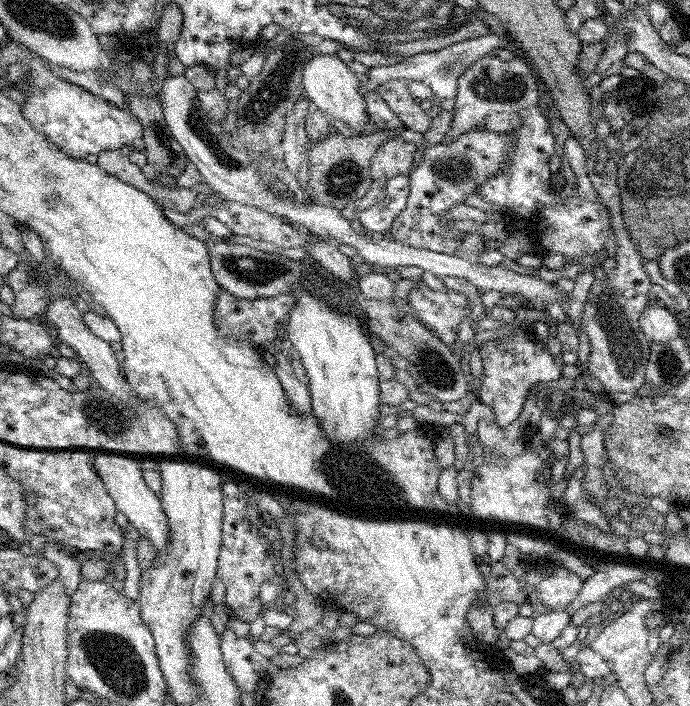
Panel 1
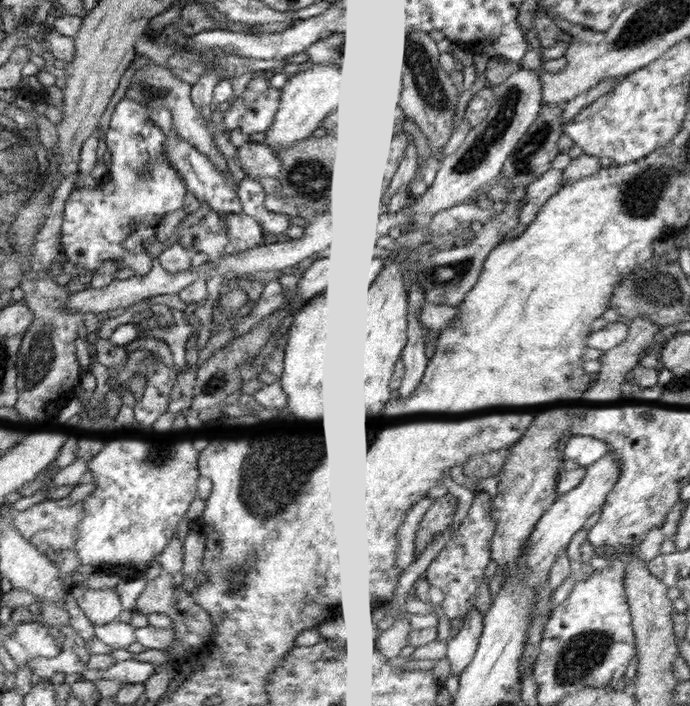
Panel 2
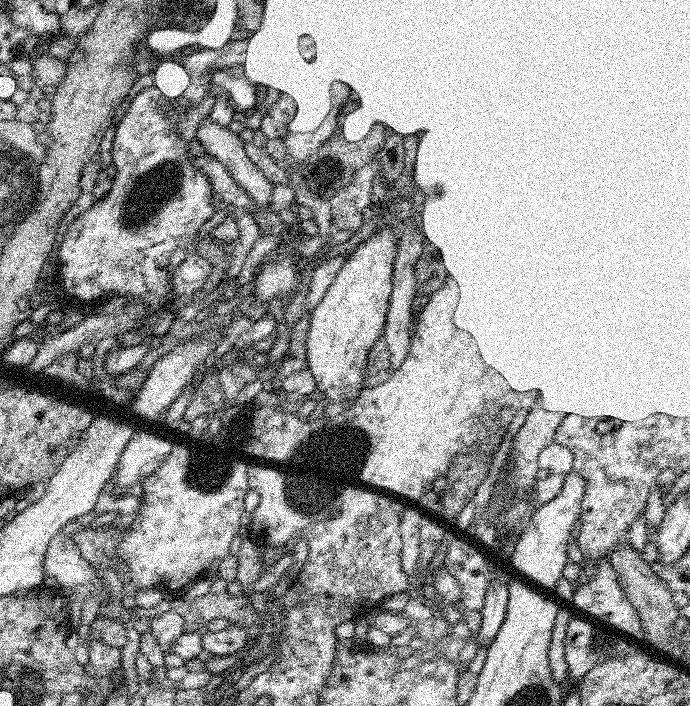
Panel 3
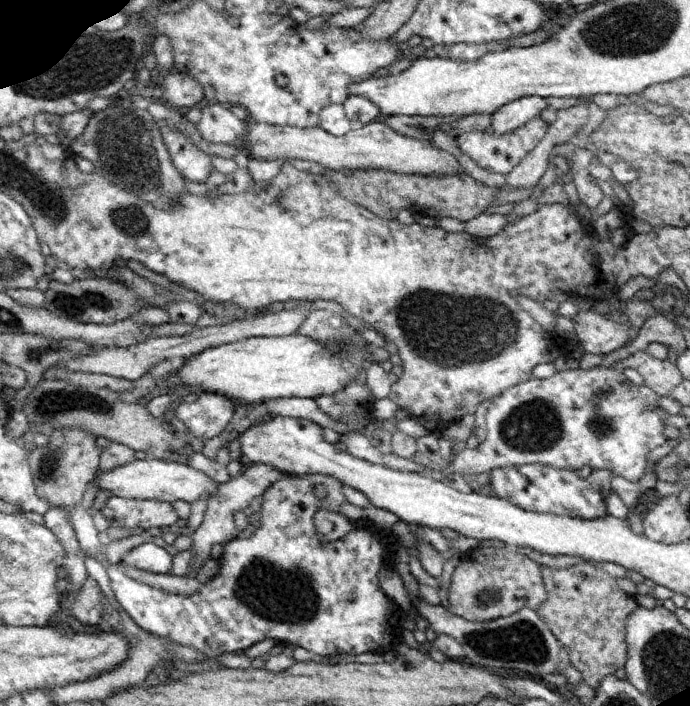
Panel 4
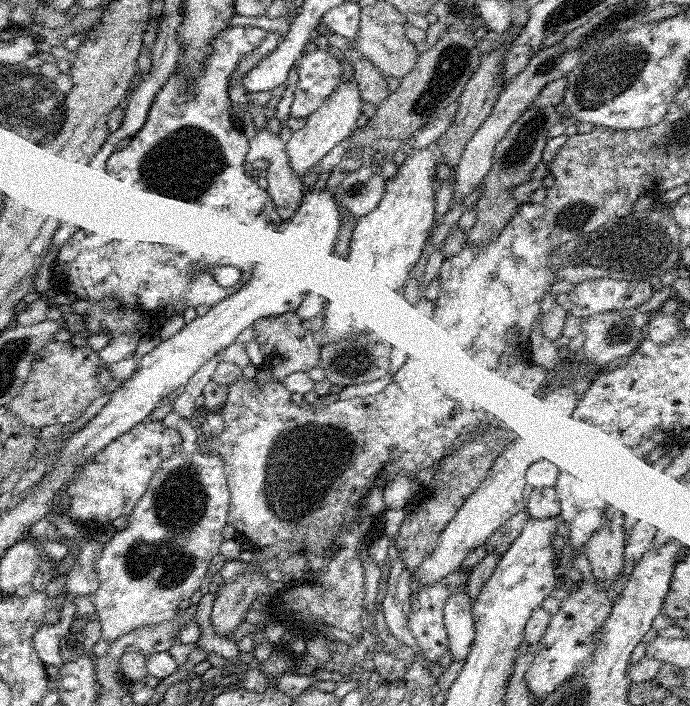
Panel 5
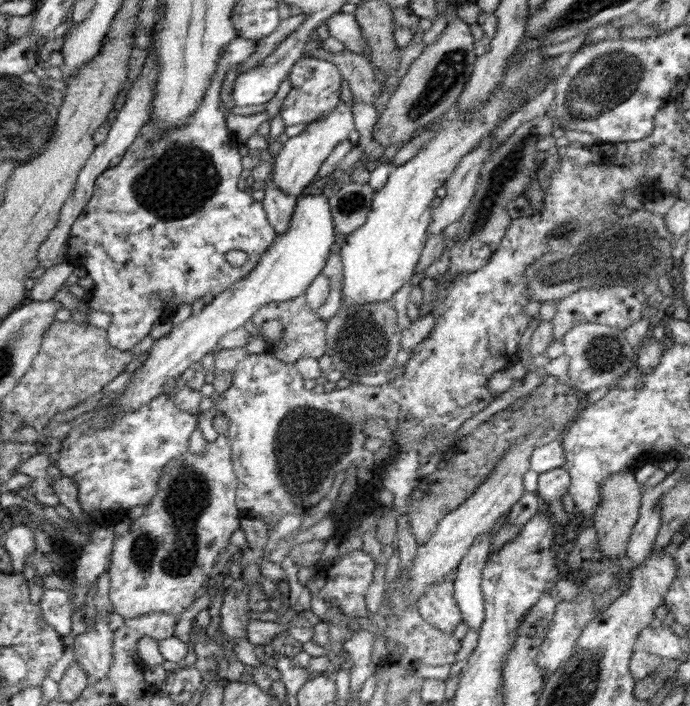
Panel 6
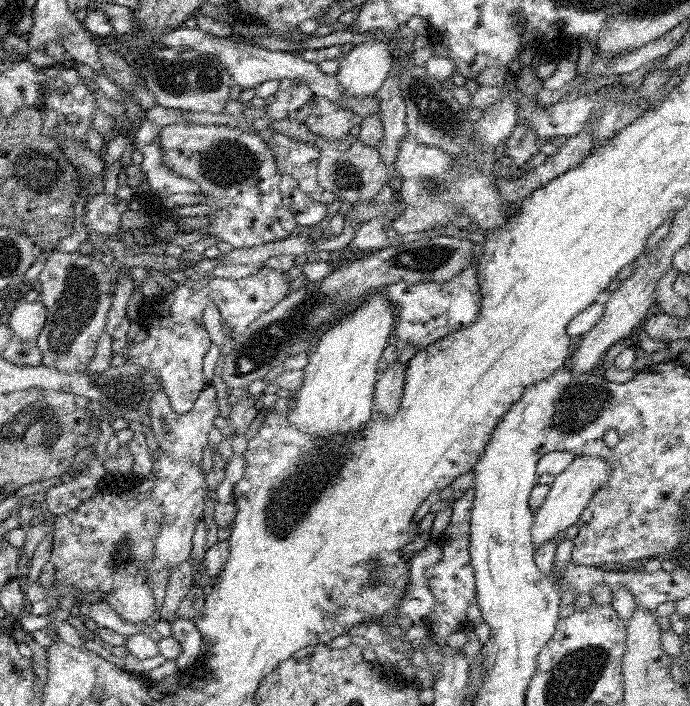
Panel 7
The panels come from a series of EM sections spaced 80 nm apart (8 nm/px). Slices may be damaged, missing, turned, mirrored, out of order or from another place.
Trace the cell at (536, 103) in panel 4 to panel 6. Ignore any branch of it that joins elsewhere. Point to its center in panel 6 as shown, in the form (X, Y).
(469, 592)

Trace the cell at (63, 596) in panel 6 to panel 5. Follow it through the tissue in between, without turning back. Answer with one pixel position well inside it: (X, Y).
(48, 639)

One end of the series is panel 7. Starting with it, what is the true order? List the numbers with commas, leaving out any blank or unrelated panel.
7, 1, 2, 3, 4, 5, 6

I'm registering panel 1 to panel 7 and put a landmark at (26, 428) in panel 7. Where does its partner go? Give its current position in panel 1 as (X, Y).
(661, 439)

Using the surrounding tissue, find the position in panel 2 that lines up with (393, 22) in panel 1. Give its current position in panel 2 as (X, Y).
(249, 25)

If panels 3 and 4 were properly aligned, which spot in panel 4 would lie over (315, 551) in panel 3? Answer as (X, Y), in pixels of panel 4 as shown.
(557, 294)

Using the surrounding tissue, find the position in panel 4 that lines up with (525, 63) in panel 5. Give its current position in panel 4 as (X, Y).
(16, 340)

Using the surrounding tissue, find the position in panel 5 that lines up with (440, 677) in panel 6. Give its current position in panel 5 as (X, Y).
(429, 697)

